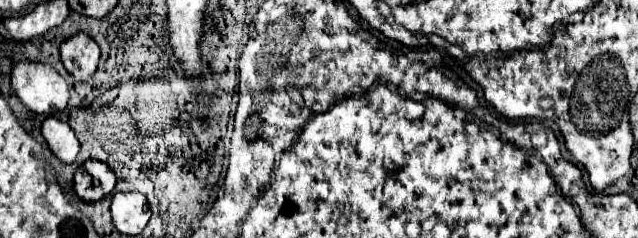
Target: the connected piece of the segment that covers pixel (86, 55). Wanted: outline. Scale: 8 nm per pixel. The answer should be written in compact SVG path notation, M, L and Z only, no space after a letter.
M86 33L72 35L60 45L64 69L74 77L74 81L88 81L98 69L100 47Z

